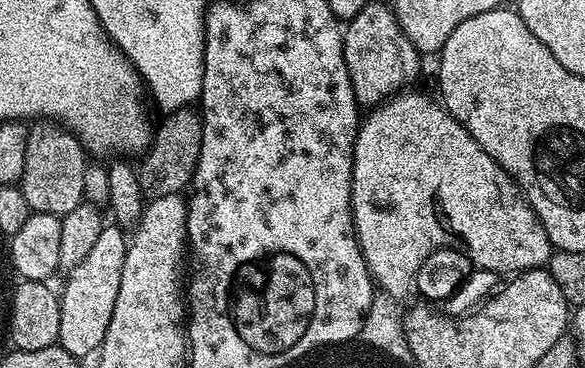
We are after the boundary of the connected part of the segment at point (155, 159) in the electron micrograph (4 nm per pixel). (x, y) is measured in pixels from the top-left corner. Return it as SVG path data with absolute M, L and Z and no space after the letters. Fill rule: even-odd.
M184 108L169 112L155 130L144 159L137 168L138 182L147 200L163 198L164 195L183 192L193 182L198 169L200 147L203 146L203 123L201 114L194 109Z

